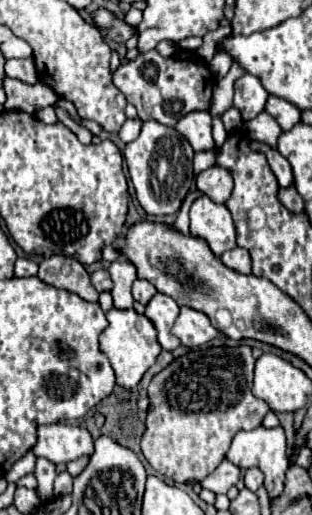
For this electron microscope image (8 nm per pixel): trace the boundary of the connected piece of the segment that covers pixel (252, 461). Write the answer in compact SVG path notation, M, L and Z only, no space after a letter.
M263 425L251 431L239 431L233 441L231 447L227 451L227 459L241 467L241 469L249 469L249 467L259 467L265 475L265 489L269 493L269 499L279 497L279 493L283 493L283 481L285 481L285 471L289 469L289 459L287 459L287 443L285 443L285 433L283 427L275 427L275 429L265 429Z

